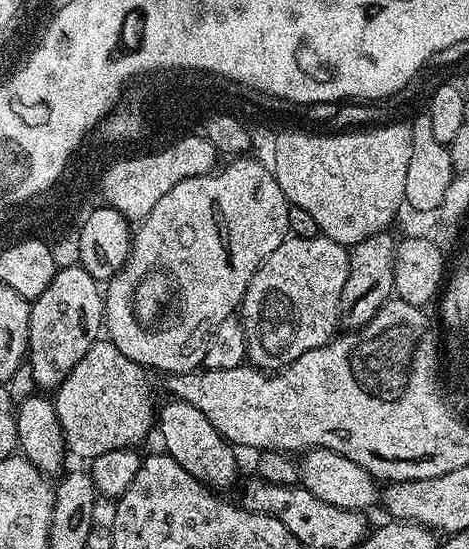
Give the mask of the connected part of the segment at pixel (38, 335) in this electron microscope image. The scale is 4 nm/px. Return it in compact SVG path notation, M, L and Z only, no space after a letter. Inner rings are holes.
M78 265L56 270L53 281L49 281L49 289L31 303L27 349L36 388L47 393L54 392L63 384L65 377L69 377L73 365L89 353L105 327L104 298L100 280Z

